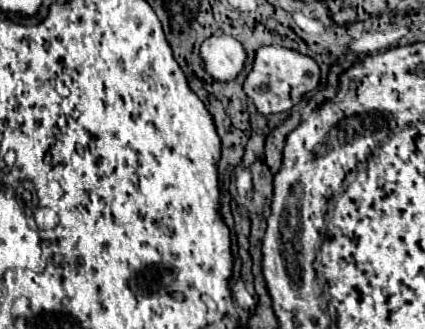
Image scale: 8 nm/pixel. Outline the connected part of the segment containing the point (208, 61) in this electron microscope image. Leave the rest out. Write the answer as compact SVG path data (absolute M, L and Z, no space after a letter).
M210 36L200 46L204 70L218 82L234 80L244 68L246 52L232 36Z

